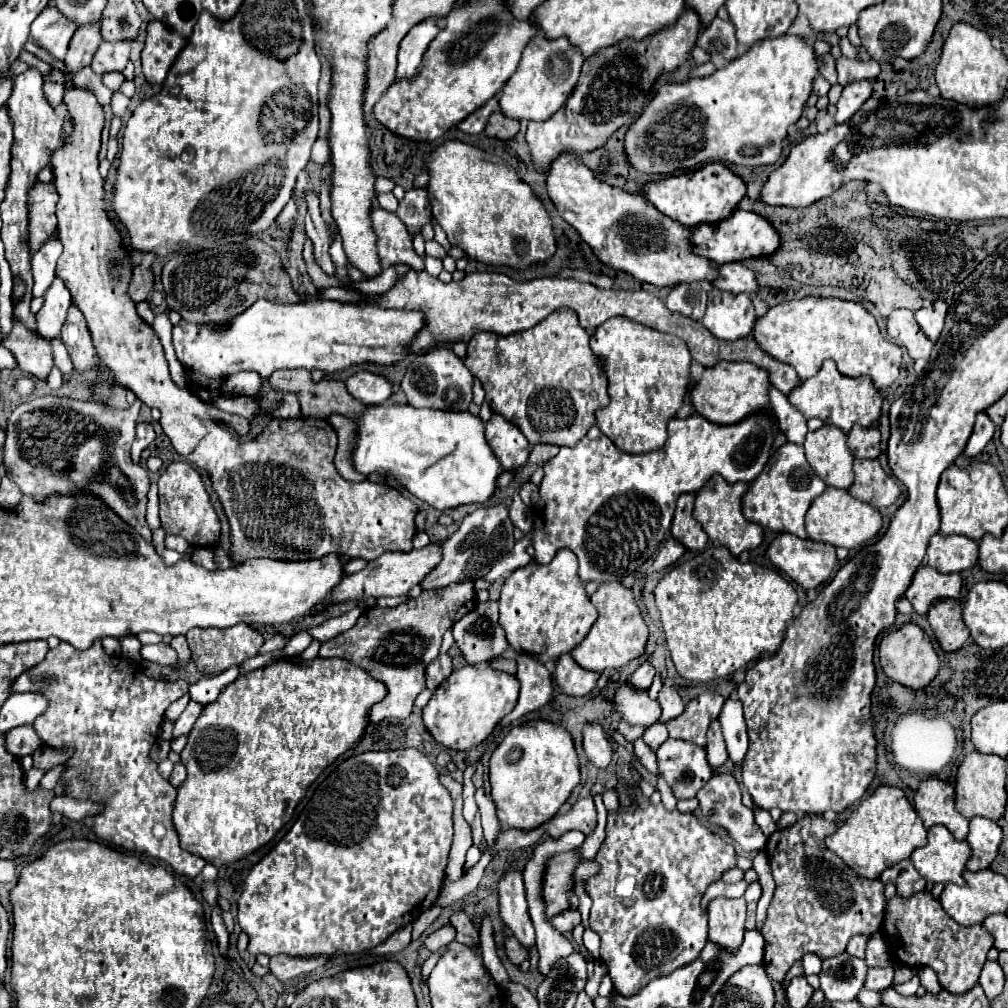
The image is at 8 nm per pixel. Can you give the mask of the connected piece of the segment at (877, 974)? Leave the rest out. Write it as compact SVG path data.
M868 968L866 988L882 992L884 988L892 986L892 978L894 978L894 968Z

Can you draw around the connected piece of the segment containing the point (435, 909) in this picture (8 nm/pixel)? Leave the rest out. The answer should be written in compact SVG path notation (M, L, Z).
M434 904L432 908L428 908L428 910L424 910L416 920L414 920L414 928L412 928L412 940L418 940L420 936L422 936L422 932L440 916L440 912L442 912L442 906L438 906L438 904Z

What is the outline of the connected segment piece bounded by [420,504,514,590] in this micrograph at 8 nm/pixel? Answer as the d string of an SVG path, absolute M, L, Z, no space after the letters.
M500 506L492 508L478 508L472 514L468 514L458 530L442 542L442 560L440 564L428 572L428 576L420 582L422 590L436 590L436 588L446 588L448 584L454 582L476 582L478 578L486 576L490 568L502 560L504 554L508 554L514 546L514 524L508 518L508 510Z

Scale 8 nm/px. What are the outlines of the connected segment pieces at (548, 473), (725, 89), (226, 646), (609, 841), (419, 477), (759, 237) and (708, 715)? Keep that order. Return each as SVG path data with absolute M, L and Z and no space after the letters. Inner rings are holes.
M692 414L690 418L672 418L668 422L668 440L664 444L664 448L656 450L656 452L648 452L648 454L628 454L620 448L616 448L612 444L612 440L608 440L606 436L600 436L598 440L590 440L590 438L584 438L580 440L574 448L560 448L560 452L544 464L544 478L542 478L542 484L540 484L540 522L536 522L536 516L532 516L534 520L534 536L532 536L532 546L534 546L534 562L538 564L548 564L554 554L560 550L560 548L570 548L576 558L578 558L578 578L582 584L586 582L596 582L596 584L602 584L602 582L614 582L614 580L622 580L626 578L628 574L636 572L658 548L660 544L666 540L668 532L670 532L670 524L672 524L672 516L674 516L674 508L676 508L676 500L680 494L684 492L698 492L714 474L720 474L726 482L752 482L764 468L764 464L768 462L768 452L770 452L770 446L772 446L772 440L776 436L776 424L766 416L766 414L756 414L756 416L748 416L746 420L738 422L738 424L732 424L732 426L718 426L718 424L712 424L708 422L706 418L702 418L700 414Z
M784 34L780 38L762 40L706 78L690 78L682 84L660 86L640 118L636 118L624 134L624 154L630 166L646 174L674 174L676 170L690 170L714 160L742 166L774 164L782 154L788 126L796 124L812 94L812 80L816 74L816 54L804 38Z
M236 624L232 628L192 628L186 634L186 640L188 640L190 652L192 652L192 660L196 662L196 668L206 674L224 672L232 666L242 664L248 658L254 658L256 652L260 650L260 646L264 644L262 634L256 632L248 624Z
M630 786L628 794L630 806L620 806L618 812L608 812L606 840L594 856L600 870L584 884L584 890L592 900L590 928L602 940L600 958L608 966L614 988L622 996L634 996L634 992L640 992L640 988L644 988L650 980L668 976L700 956L704 944L708 942L708 912L702 908L702 896L712 882L722 878L722 872L736 868L738 858L734 846L710 832L694 812L666 810L664 804L652 804L650 798L642 796L636 786ZM624 876L636 878L636 888L630 898L620 898L614 892L616 884Z
M380 404L368 408L358 426L358 444L354 450L354 468L362 474L380 472L382 476L390 474L396 478L408 492L412 492L422 502L430 504L436 510L450 510L462 504L482 504L494 490L496 480L502 472L500 460L488 446L484 438L484 422L470 412L444 412L432 408L412 408L410 404Z
M734 210L734 214L726 220L720 220L720 224L700 224L690 228L692 230L692 246L698 256L710 258L716 264L728 264L728 262L740 262L746 258L760 258L760 256L772 256L780 246L780 234L772 224L762 218L756 212L746 210Z
M704 692L698 698L690 700L686 710L666 724L670 738L680 738L698 746L706 746L708 726L712 724L712 720L718 718L722 704L724 698L716 692Z

